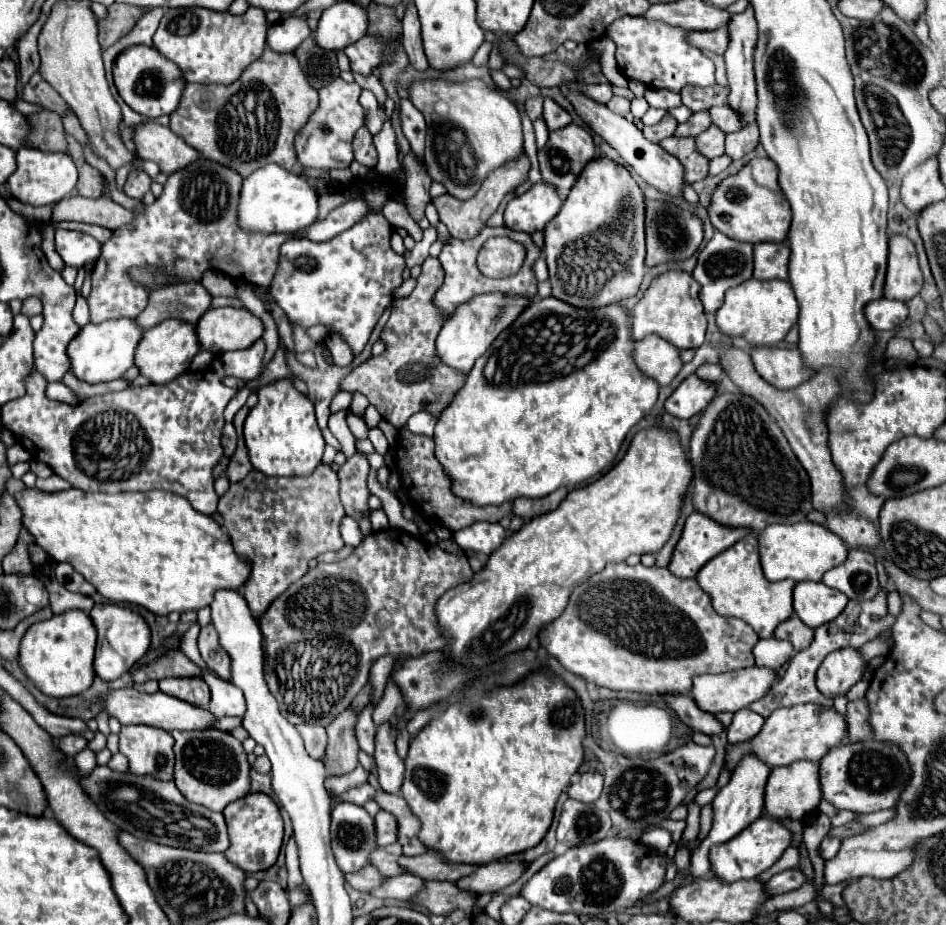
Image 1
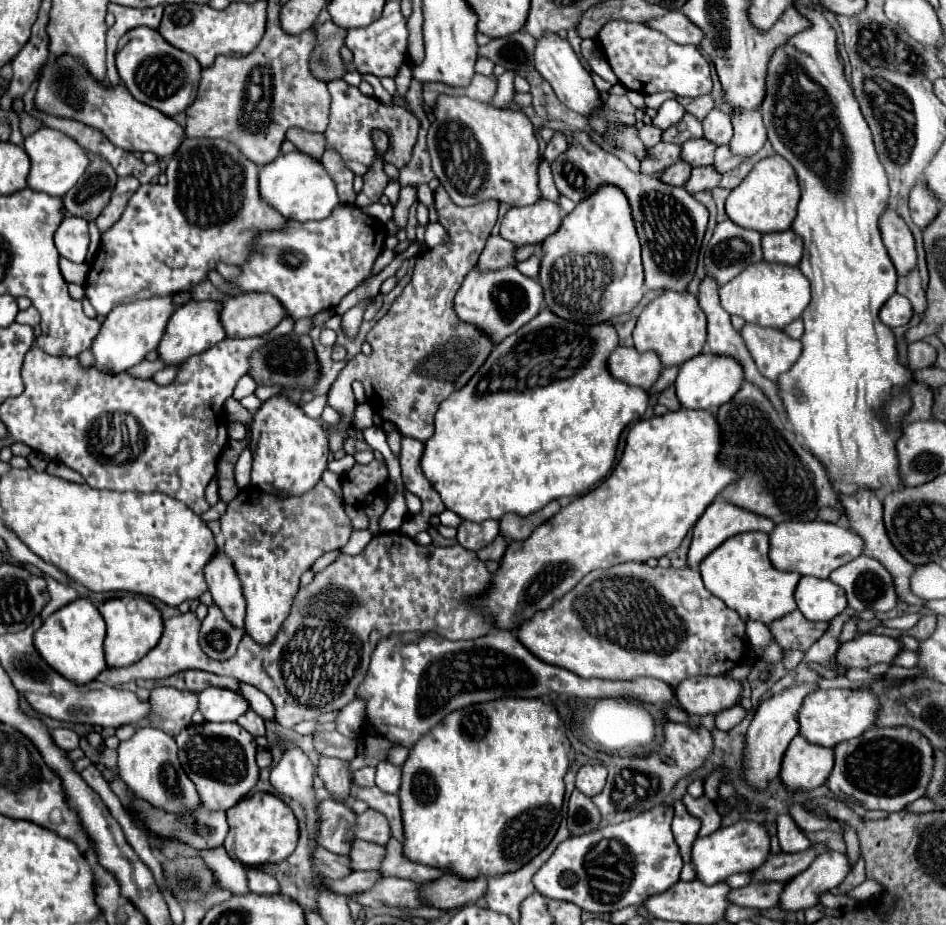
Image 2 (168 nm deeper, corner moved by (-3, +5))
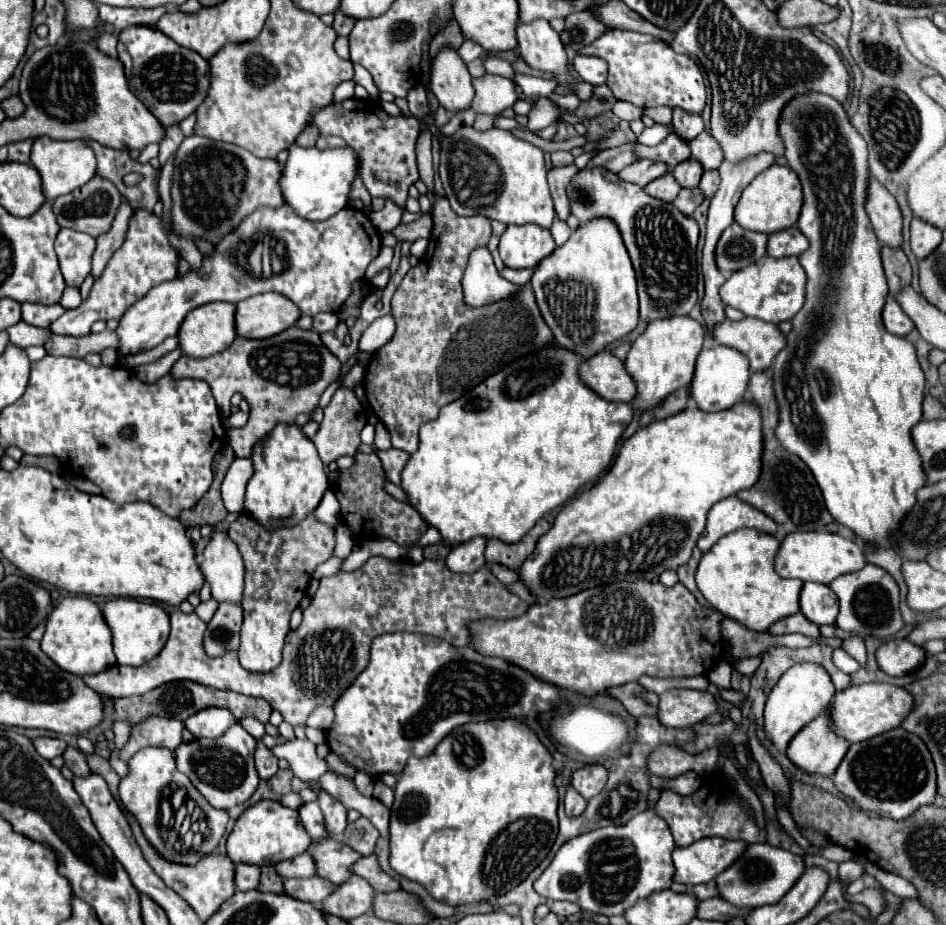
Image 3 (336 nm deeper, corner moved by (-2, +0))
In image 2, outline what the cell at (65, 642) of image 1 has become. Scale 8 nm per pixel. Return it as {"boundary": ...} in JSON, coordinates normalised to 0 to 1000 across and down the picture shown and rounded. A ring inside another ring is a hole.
{"boundary":[[[80,646],[78,651],[57,662],[51,670],[47,670],[47,675],[36,685],[36,696],[42,709],[68,733],[82,739],[93,739],[112,722],[110,688],[112,677],[104,657],[93,646]]]}

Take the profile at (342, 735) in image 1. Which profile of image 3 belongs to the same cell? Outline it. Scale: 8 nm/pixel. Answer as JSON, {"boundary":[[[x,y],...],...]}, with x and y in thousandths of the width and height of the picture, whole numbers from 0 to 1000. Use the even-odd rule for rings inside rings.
{"boundary":[[[337,855],[337,864],[335,864],[341,881],[344,881],[344,894],[348,896],[350,905],[358,905],[365,894],[367,894],[367,875],[360,866],[356,866],[354,862],[350,862],[346,855]]]}

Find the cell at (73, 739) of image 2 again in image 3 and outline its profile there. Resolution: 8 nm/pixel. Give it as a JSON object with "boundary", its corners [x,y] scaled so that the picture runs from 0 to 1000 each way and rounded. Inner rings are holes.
{"boundary":[[[39,797],[39,799],[35,799],[35,805],[37,805],[39,814],[52,823],[56,818],[67,816],[67,812],[71,810],[71,803],[67,799],[60,799],[60,797]]]}

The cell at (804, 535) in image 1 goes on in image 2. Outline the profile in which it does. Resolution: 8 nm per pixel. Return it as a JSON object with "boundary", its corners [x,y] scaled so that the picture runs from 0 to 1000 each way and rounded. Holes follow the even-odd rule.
{"boundary":[[[827,564],[814,577],[814,605],[820,616],[844,618],[848,623],[875,625],[877,618],[896,610],[911,599],[913,586],[909,579],[890,569],[875,564]]]}

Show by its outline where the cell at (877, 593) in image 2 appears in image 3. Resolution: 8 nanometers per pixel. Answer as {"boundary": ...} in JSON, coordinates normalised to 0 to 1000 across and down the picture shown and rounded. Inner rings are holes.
{"boundary":[[[916,609],[908,617],[885,624],[876,635],[883,639],[889,652],[885,676],[891,682],[906,682],[910,689],[916,689],[916,686],[940,689],[955,678],[955,669],[950,661],[950,635],[936,615],[923,609]]]}

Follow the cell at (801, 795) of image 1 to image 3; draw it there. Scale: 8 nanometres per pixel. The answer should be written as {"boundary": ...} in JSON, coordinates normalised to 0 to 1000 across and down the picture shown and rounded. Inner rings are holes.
{"boundary":[[[864,775],[862,779],[857,779],[855,784],[851,784],[851,788],[847,788],[838,801],[832,808],[832,818],[838,823],[838,827],[842,827],[847,834],[855,836],[855,838],[868,838],[868,840],[878,840],[885,831],[885,827],[889,825],[889,821],[893,818],[897,810],[895,801],[889,801],[887,797],[881,797],[881,792],[876,792],[876,777],[872,775]]]}

